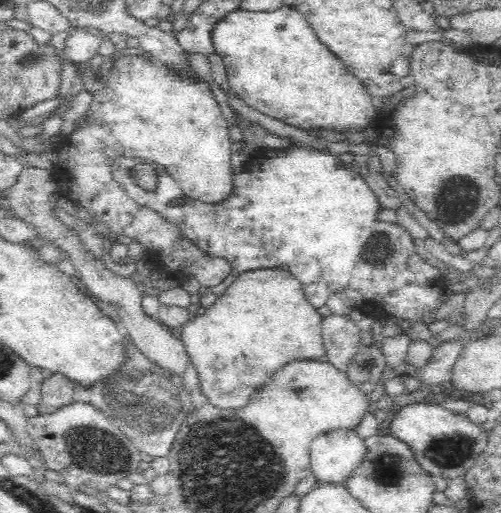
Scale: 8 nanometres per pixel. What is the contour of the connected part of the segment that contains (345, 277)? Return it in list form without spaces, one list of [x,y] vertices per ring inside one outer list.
[[[292,145],[276,153],[277,156],[271,158],[252,158],[244,171],[234,173],[234,190],[221,204],[183,198],[174,179],[158,164],[153,164],[156,187],[152,190],[141,187],[132,176],[138,161],[129,157],[120,157],[113,164],[112,177],[130,199],[154,209],[164,220],[173,223],[200,251],[210,257],[228,260],[230,275],[200,294],[199,305],[204,308],[210,307],[241,273],[272,268],[284,269],[298,279],[307,302],[315,308],[326,305],[330,293],[343,293],[368,316],[397,317],[405,325],[412,326],[422,321],[426,313],[442,307],[444,301],[440,299],[440,293],[444,291],[445,280],[440,269],[419,258],[414,238],[408,230],[378,218],[383,207],[357,171],[348,169],[337,155],[310,146]]]

